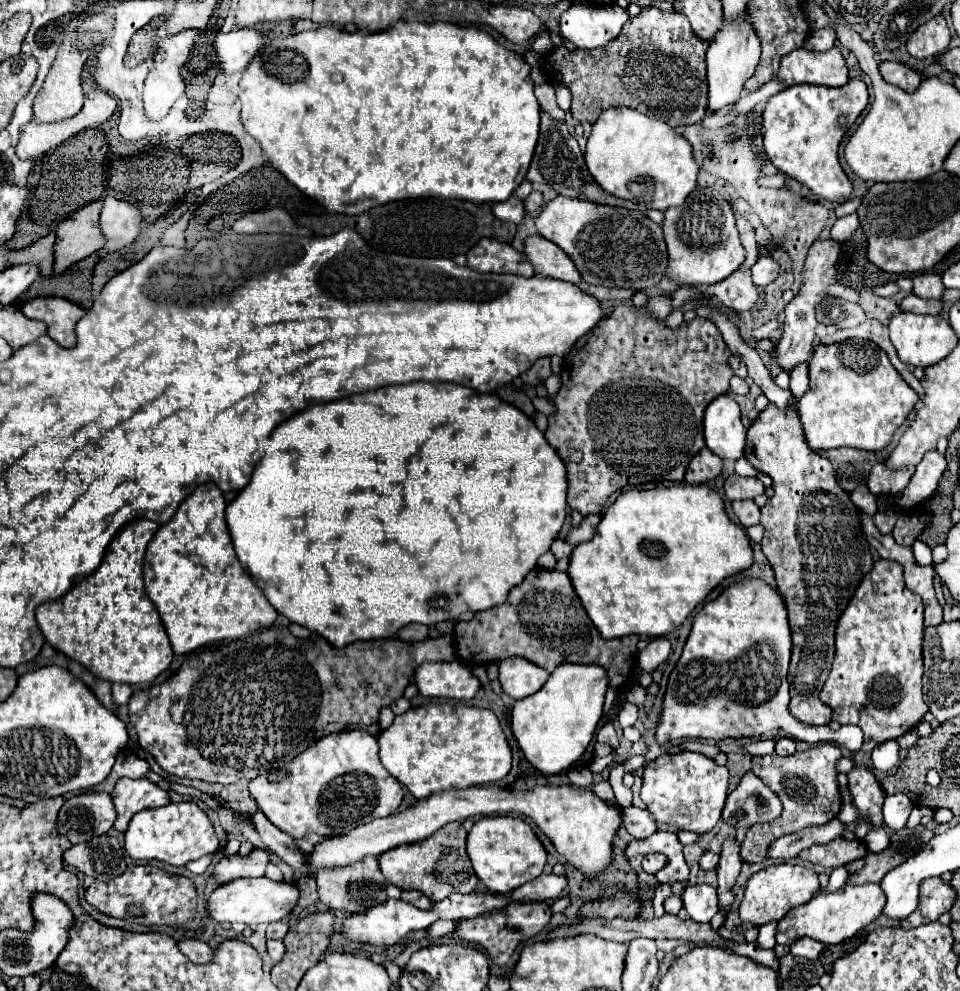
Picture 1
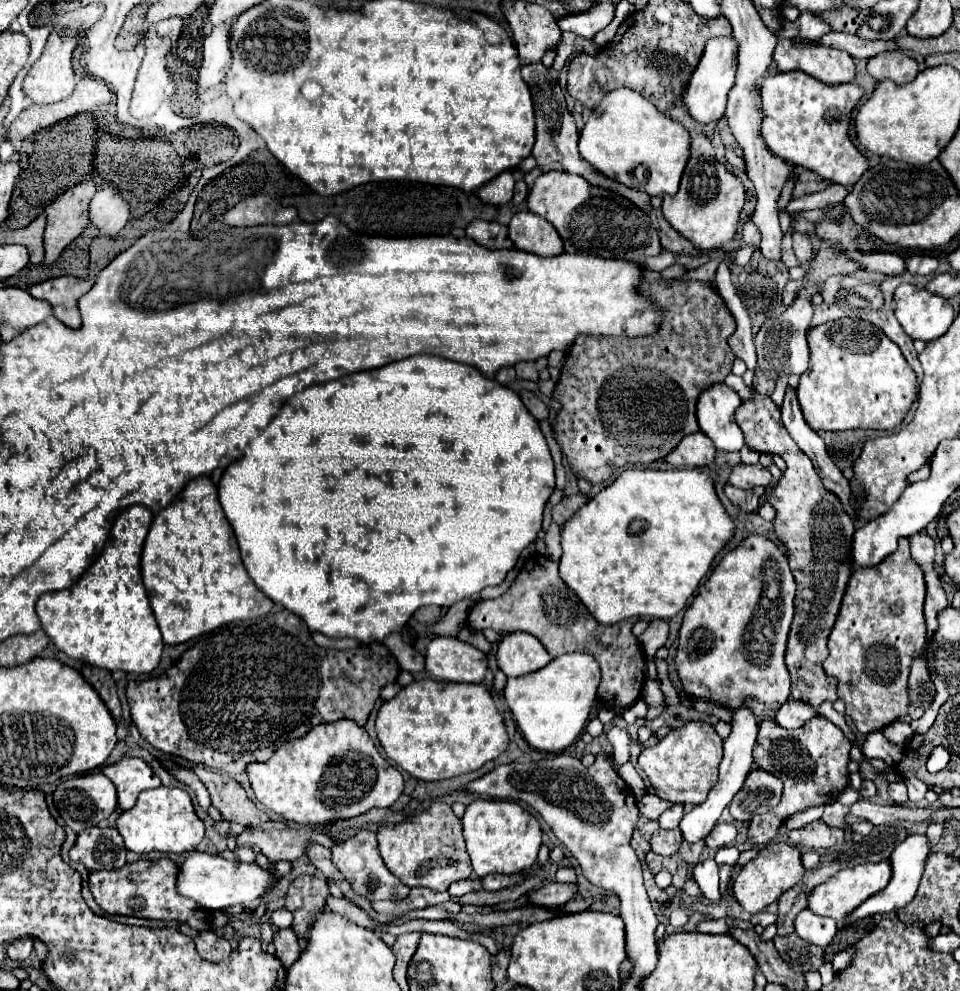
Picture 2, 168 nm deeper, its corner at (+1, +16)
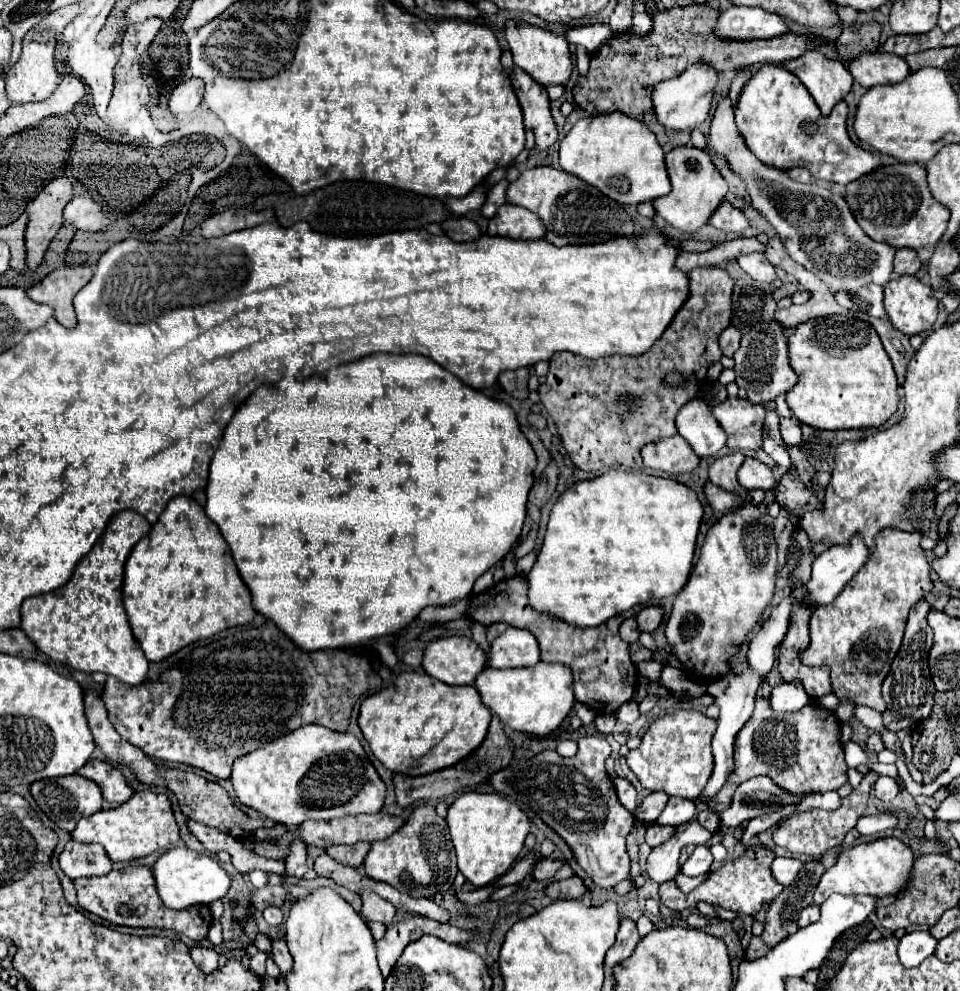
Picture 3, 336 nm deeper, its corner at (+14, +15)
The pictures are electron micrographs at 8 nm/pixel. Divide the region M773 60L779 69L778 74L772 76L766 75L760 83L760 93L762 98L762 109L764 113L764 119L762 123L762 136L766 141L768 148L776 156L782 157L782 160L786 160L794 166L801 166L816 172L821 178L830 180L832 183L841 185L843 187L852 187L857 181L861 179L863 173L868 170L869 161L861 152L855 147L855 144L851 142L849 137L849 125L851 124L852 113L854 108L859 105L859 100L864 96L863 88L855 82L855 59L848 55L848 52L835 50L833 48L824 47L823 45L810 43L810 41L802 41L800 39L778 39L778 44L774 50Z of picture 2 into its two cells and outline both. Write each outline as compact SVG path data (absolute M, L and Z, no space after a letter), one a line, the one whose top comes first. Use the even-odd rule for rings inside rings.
M778 39L773 60L775 60L779 72L801 71L831 87L838 84L848 84L853 82L856 77L855 59L848 55L848 52L810 43L810 41Z
M801 71L779 72L762 79L760 93L764 113L762 136L774 155L848 188L870 168L868 159L849 137L853 110L864 96L857 82L831 87Z

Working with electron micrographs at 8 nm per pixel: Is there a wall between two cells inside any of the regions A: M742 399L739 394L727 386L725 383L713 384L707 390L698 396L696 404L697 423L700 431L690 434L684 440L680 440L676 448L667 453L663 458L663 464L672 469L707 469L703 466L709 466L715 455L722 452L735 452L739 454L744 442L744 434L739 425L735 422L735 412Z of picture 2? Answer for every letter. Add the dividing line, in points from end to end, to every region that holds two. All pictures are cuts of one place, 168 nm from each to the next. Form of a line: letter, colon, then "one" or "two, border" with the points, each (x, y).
A: two, border (700, 430), (710, 441), (719, 452)

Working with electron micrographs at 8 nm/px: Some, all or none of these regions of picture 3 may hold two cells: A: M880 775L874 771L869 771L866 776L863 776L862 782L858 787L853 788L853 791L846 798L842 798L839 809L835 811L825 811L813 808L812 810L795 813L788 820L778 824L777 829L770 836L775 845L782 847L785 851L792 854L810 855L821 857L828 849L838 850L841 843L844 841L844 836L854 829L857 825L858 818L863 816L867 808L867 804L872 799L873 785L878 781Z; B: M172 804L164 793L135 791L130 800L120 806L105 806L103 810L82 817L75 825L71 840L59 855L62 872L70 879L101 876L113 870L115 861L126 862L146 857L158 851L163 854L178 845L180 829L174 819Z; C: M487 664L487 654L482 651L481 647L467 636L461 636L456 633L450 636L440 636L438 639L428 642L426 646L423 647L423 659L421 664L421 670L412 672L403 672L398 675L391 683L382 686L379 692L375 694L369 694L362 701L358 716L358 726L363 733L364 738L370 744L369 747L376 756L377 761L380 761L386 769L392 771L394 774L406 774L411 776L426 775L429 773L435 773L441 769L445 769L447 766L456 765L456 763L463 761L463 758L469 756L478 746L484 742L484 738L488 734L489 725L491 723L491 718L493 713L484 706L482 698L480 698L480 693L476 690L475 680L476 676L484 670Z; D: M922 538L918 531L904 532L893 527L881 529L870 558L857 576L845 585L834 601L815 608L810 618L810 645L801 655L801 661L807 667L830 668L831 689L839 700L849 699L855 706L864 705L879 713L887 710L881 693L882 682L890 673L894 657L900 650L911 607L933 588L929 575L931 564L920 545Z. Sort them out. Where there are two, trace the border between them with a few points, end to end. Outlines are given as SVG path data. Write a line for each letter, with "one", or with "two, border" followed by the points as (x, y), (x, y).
A: one
B: two, border (72, 839), (74, 838), (80, 843), (98, 843), (112, 862)
C: two, border (421, 670), (447, 684), (474, 684)
D: one

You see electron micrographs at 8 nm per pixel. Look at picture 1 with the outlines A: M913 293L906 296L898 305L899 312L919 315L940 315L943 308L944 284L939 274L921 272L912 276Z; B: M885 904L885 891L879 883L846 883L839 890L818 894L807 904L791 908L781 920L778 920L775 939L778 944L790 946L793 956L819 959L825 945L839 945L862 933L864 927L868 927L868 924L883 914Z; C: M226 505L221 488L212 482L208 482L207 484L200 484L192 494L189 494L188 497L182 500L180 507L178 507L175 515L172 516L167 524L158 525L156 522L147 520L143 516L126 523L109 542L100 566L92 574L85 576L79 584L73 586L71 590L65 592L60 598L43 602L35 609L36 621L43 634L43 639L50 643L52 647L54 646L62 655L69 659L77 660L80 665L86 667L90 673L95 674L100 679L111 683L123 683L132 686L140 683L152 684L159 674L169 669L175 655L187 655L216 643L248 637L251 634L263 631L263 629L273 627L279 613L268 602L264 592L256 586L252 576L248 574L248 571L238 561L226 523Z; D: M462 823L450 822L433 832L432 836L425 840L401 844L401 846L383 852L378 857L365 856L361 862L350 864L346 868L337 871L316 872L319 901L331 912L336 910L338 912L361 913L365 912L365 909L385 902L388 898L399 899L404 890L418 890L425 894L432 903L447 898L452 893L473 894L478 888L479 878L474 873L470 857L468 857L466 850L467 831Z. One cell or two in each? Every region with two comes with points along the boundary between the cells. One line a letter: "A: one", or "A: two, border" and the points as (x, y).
A: two, border (913, 293), (925, 299), (941, 301)
B: two, border (825, 944), (805, 936), (800, 937), (790, 946)
C: two, border (159, 525), (146, 546), (142, 578), (147, 596), (157, 609), (175, 654)
D: two, border (377, 857), (381, 873), (403, 890)

